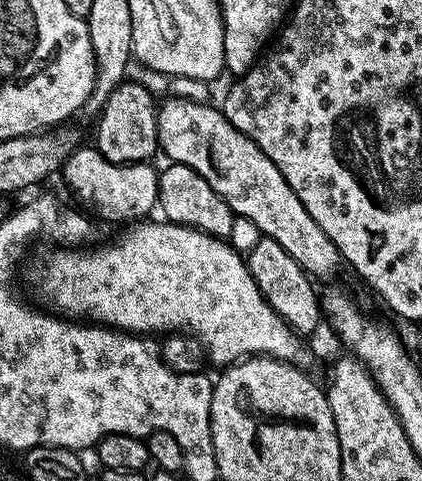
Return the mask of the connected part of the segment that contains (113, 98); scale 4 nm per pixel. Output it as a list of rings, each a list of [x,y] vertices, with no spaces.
[[[125,79],[108,96],[104,108],[99,110],[100,122],[96,125],[94,148],[115,165],[138,165],[151,162],[158,153],[160,140],[156,134],[156,110],[158,101],[144,85]]]

